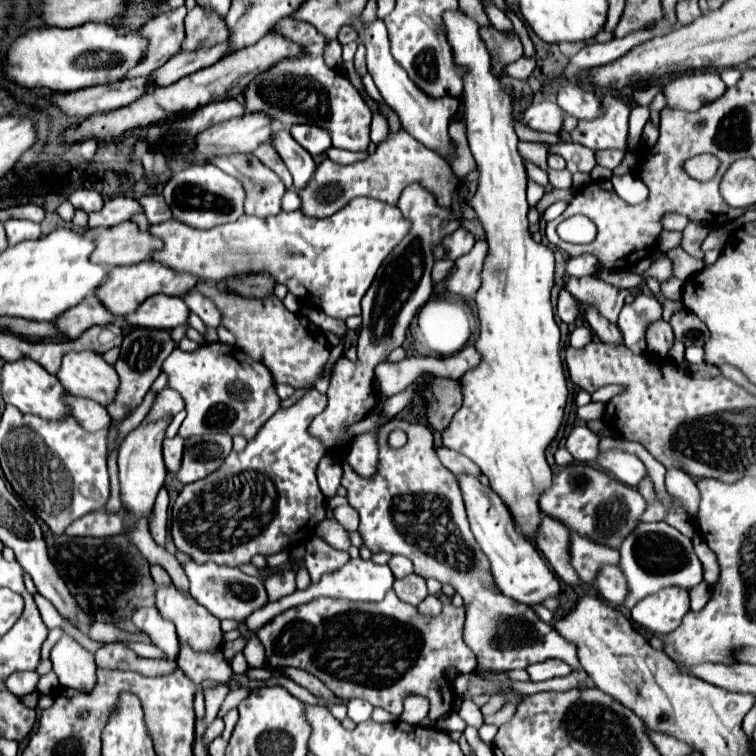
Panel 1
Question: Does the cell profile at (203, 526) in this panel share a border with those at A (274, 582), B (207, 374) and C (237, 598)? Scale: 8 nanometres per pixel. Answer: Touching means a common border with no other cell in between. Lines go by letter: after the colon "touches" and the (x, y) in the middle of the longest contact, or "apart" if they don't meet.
A: apart
B: touches (264, 422)
C: touches (211, 561)

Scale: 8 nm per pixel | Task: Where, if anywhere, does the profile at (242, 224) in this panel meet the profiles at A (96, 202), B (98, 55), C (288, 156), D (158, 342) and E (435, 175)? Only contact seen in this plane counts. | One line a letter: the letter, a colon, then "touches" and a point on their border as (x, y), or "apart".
A: apart
B: apart
C: apart
D: apart
E: touches (346, 205)

